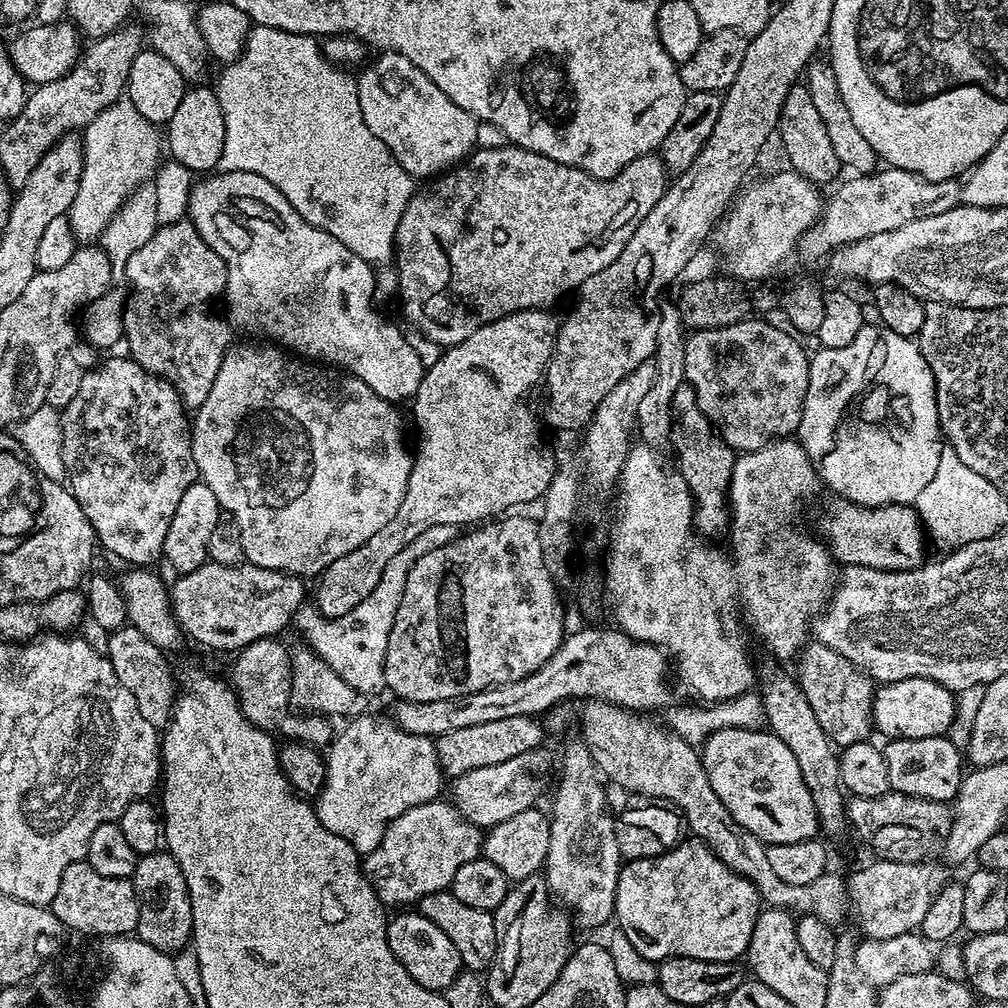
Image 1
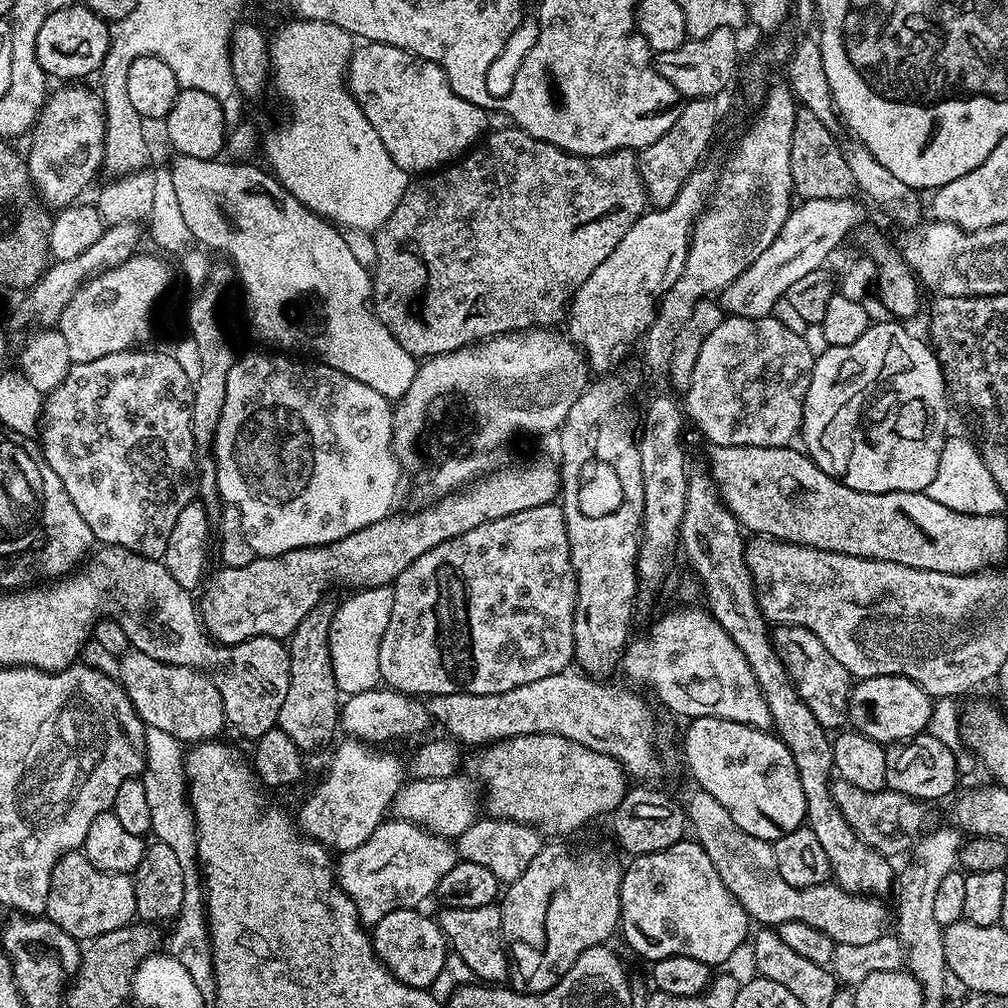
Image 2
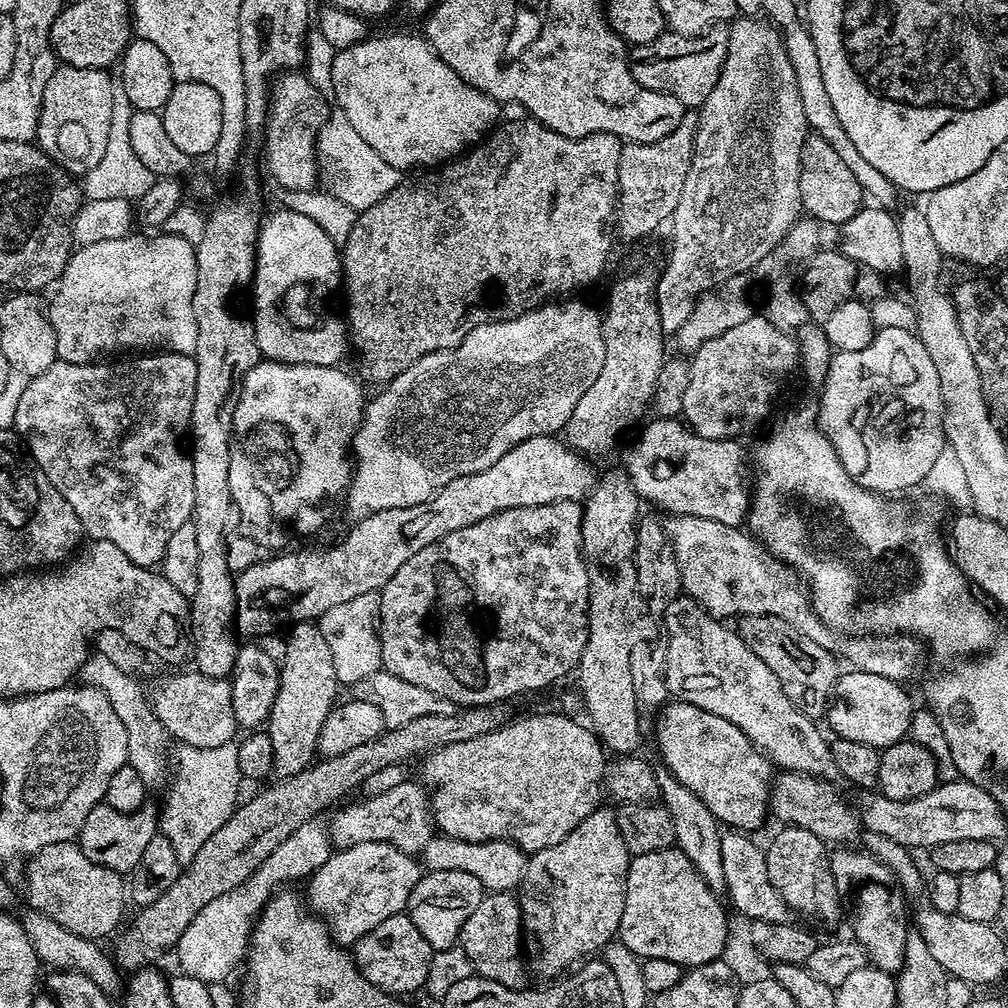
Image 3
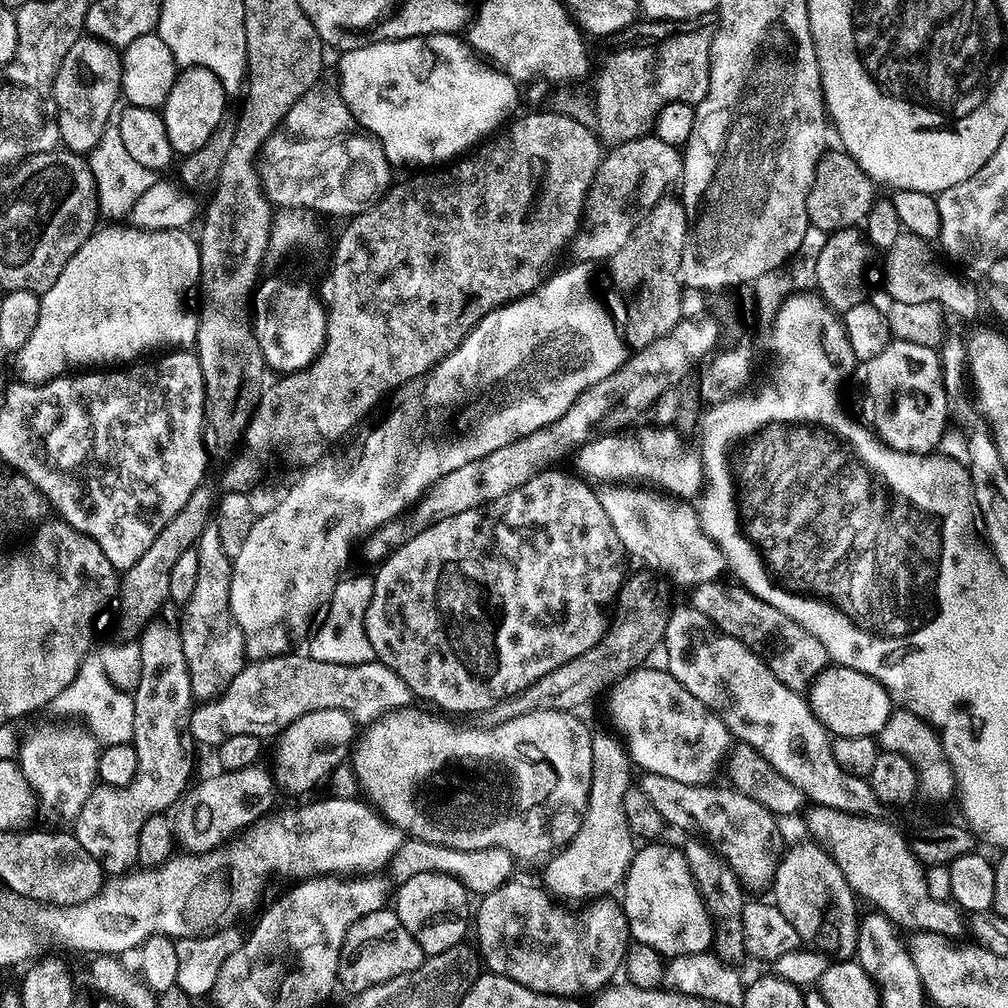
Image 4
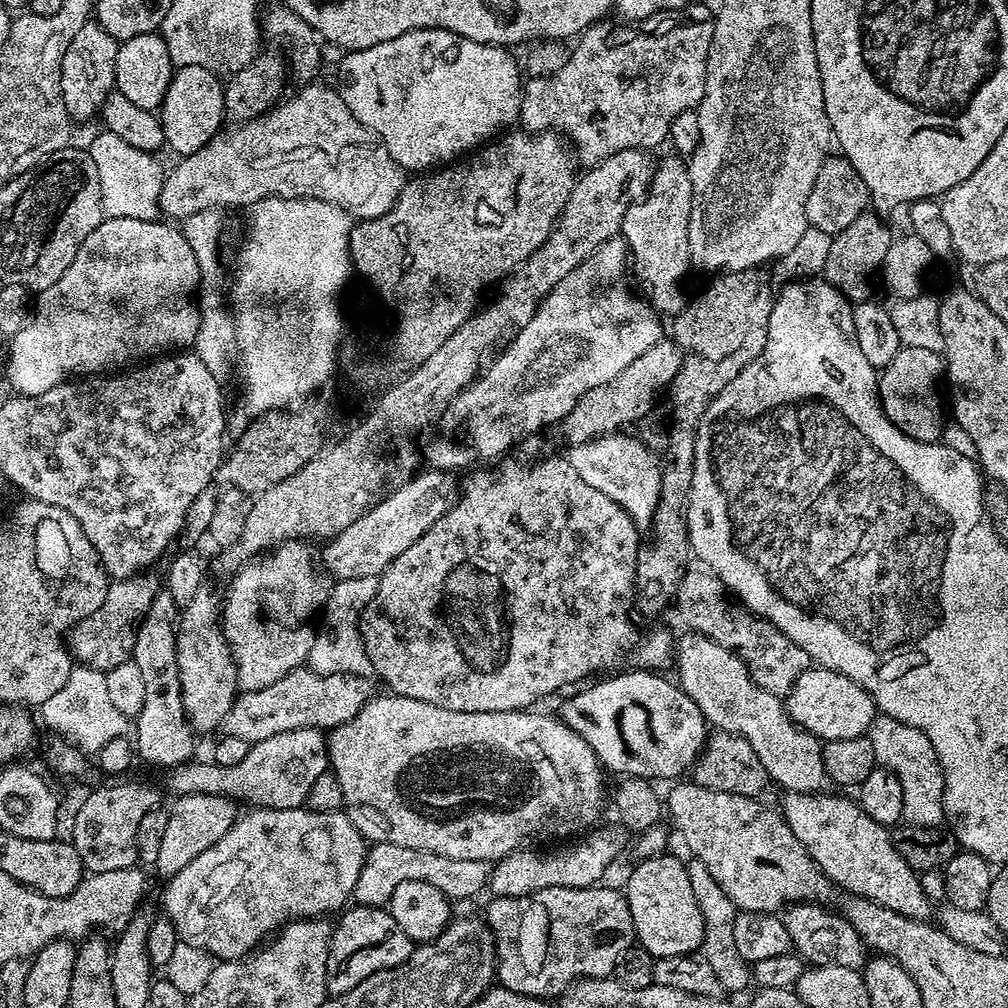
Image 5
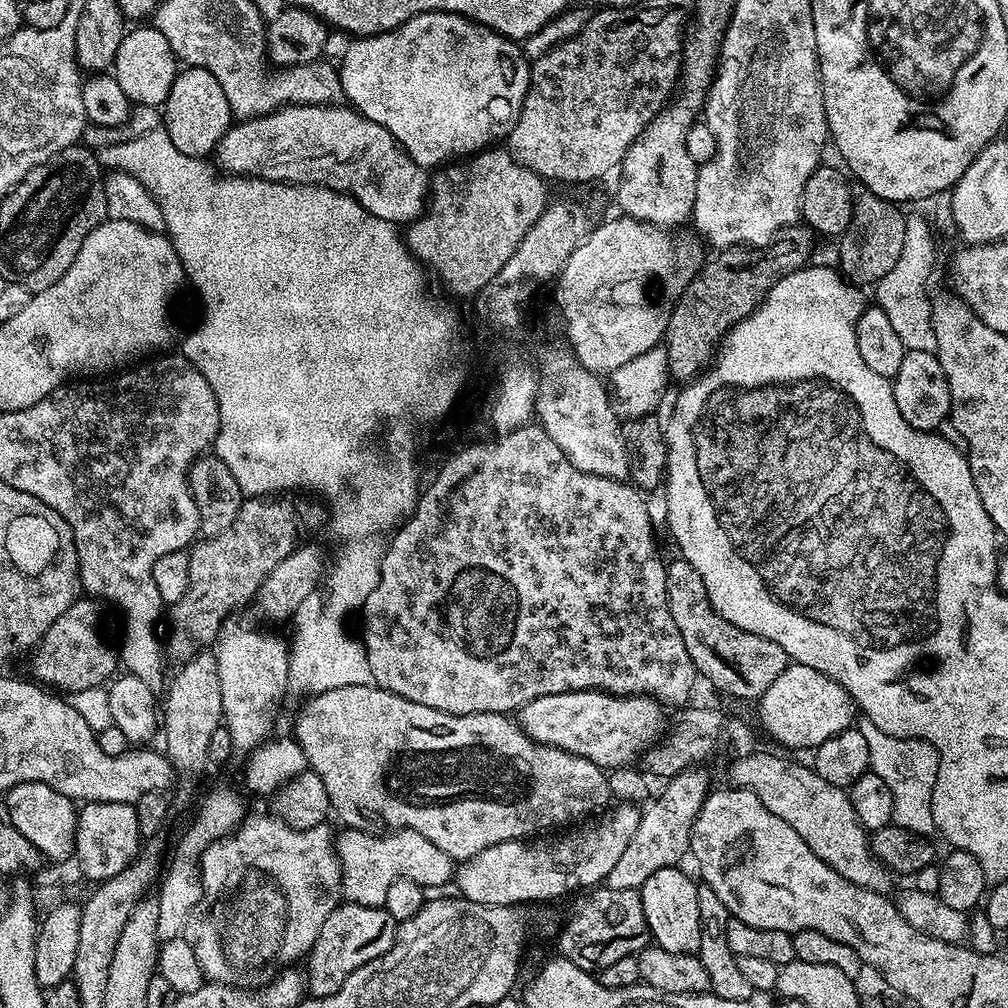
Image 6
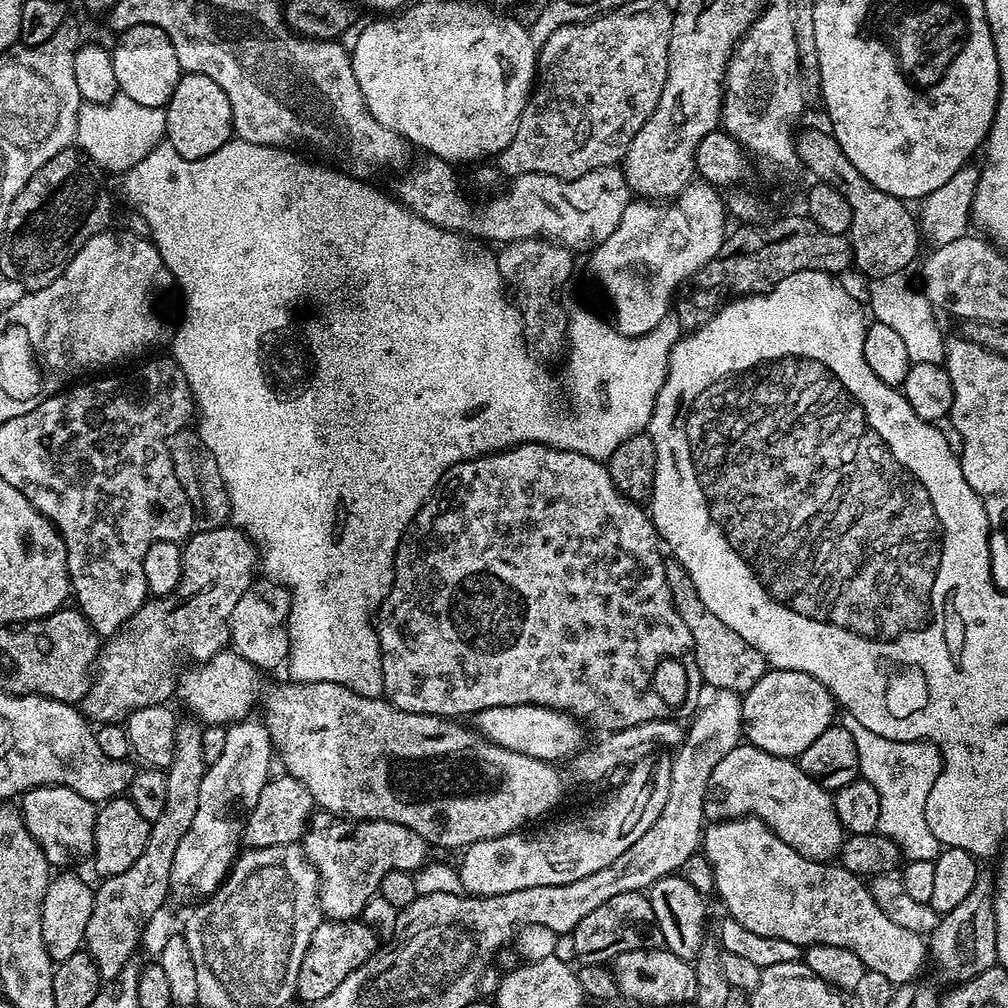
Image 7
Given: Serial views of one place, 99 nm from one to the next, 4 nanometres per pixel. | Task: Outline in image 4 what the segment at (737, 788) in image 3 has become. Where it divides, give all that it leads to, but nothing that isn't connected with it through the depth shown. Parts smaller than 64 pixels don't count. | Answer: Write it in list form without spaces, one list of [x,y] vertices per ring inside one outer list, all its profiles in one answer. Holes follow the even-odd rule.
[[[641,666],[629,672],[627,676],[615,683],[616,693],[612,696],[612,708],[616,711],[616,720],[620,726],[628,755],[637,769],[644,772],[662,774],[662,778],[674,778],[674,782],[686,782],[697,786],[708,786],[713,783],[716,775],[721,775],[726,761],[730,756],[730,749],[734,744],[734,737],[728,727],[722,722],[718,714],[714,714],[682,682],[678,682],[663,667],[648,668]]]

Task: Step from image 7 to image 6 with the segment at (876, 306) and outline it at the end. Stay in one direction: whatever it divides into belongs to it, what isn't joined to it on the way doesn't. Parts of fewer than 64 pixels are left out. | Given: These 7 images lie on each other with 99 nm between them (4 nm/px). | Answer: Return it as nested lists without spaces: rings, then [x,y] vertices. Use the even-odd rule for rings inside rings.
[[[918,212],[905,215],[904,225],[906,233],[903,239],[902,251],[890,272],[877,280],[874,285],[876,291],[875,305],[893,323],[898,338],[901,339],[905,351],[926,350],[927,353],[936,352],[937,342],[931,321],[932,303],[928,282],[934,272],[936,264],[936,242],[934,240],[931,223]]]

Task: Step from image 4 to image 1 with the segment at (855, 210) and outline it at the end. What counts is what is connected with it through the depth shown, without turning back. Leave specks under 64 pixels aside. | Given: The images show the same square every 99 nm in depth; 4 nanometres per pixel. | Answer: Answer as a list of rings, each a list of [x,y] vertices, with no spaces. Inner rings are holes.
[[[798,82],[792,87],[790,94],[786,94],[782,102],[778,140],[779,136],[780,144],[784,147],[784,156],[788,159],[787,167],[810,183],[825,186],[824,184],[830,183],[839,172],[842,172],[840,159],[838,154],[834,154],[834,146],[830,142],[826,125],[823,124],[822,117],[818,115],[818,109],[810,98],[807,83]]]

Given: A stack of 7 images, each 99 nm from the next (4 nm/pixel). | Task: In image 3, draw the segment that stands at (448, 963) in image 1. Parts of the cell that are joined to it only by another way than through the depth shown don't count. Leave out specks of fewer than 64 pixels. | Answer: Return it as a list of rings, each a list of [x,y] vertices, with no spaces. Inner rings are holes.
[[[407,914],[391,916],[386,918],[386,922],[378,922],[370,934],[357,940],[354,945],[354,959],[360,973],[382,991],[401,998],[407,997],[407,992],[420,992],[425,987],[433,953],[430,942],[422,936],[422,930],[418,930]]]

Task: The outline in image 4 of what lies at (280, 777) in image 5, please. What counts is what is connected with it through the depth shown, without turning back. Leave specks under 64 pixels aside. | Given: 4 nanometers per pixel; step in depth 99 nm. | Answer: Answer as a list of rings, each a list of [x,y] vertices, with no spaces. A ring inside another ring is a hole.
[[[314,710],[299,716],[279,735],[274,779],[288,792],[308,792],[315,784],[331,777],[339,764],[349,759],[350,749],[358,736],[358,723],[346,710]]]

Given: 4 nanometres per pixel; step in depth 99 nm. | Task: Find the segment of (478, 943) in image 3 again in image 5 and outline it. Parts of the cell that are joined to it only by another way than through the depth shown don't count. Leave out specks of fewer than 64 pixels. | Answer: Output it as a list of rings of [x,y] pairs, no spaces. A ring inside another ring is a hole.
[[[554,886],[546,890],[531,892],[529,896],[496,896],[488,904],[488,916],[486,923],[491,931],[496,946],[496,966],[494,969],[495,979],[499,987],[509,988],[518,994],[527,996],[539,996],[541,998],[559,998],[572,987],[578,980],[585,978],[608,978],[615,973],[618,958],[626,954],[626,950],[637,943],[636,931],[634,930],[634,918],[630,914],[627,895],[616,888],[604,888],[605,886],[593,886],[591,888],[563,888]]]

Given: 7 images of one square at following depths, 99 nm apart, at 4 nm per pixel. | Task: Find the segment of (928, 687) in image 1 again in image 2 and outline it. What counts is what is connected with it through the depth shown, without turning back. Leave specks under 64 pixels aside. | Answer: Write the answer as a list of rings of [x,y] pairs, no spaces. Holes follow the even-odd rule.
[[[875,676],[860,680],[848,697],[848,720],[857,732],[874,738],[879,744],[891,746],[925,731],[932,714],[933,697],[926,695],[905,676]]]

